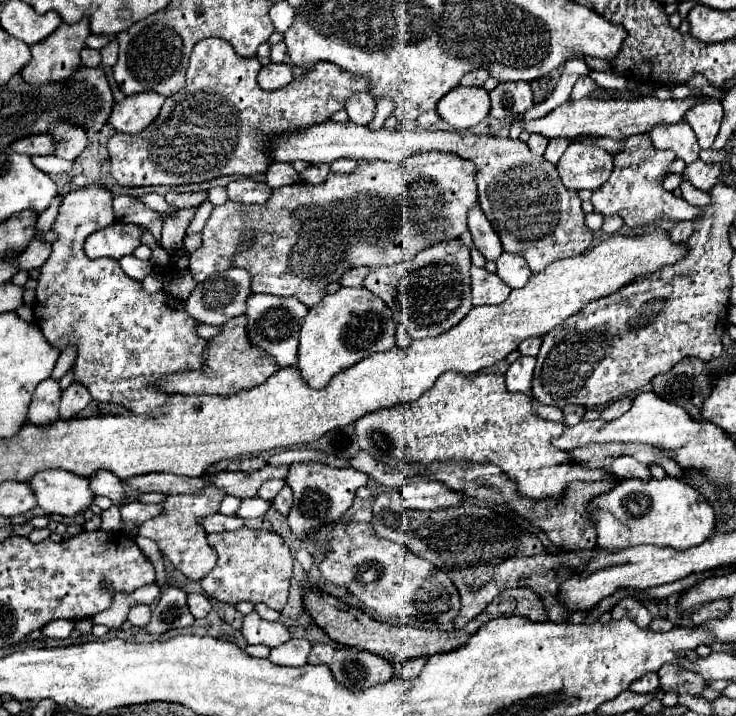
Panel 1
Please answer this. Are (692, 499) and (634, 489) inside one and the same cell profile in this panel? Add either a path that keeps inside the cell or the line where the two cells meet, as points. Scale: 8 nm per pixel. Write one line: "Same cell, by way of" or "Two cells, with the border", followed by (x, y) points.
Same cell, by way of (664, 491)

